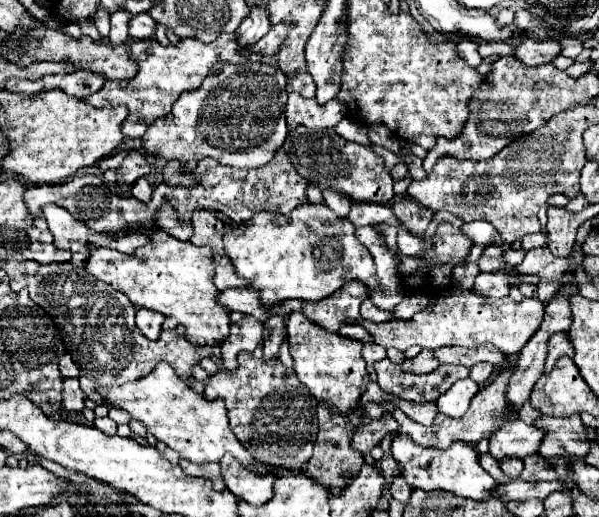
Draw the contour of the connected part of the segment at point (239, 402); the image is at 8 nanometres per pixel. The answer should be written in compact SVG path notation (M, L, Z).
M242 352L238 356L238 364L240 366L238 366L236 372L220 370L214 376L210 376L210 382L206 384L206 390L204 390L204 398L208 398L208 400L221 398L226 402L232 432L244 444L244 448L248 448L252 452L252 456L256 460L262 460L266 464L278 464L278 466L290 468L294 472L300 470L302 464L306 464L306 460L310 460L312 448L314 448L314 442L316 442L316 434L320 430L318 420L316 420L318 402L296 380L294 372L284 368L280 362L262 362L260 356Z

